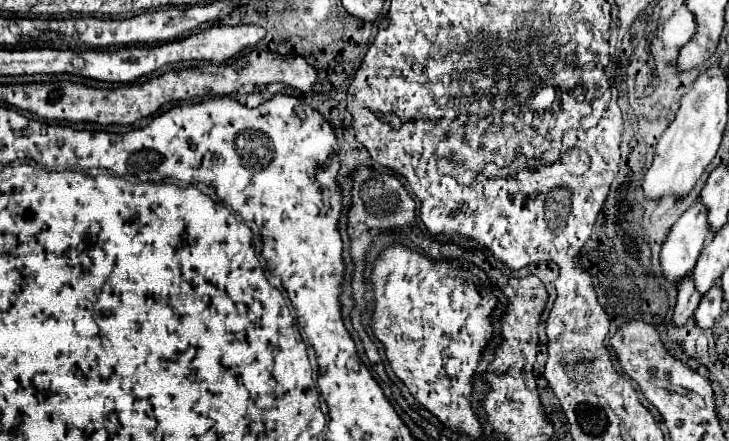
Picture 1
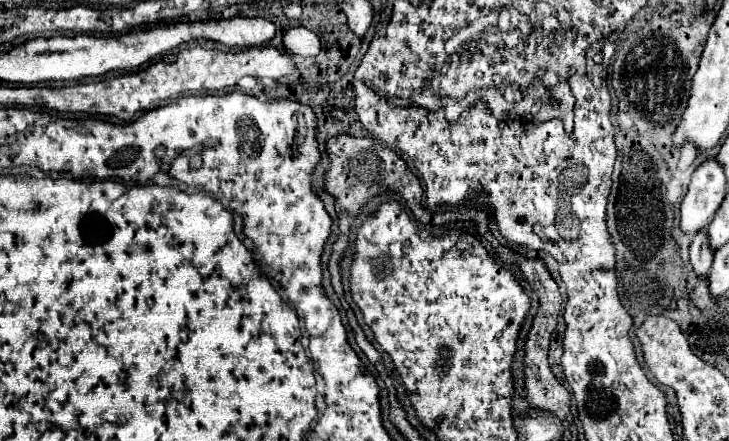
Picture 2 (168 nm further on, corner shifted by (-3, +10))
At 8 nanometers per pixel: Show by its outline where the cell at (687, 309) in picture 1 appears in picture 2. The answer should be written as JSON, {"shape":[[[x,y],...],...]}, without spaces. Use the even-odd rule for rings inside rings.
{"shape":[[[700,231],[700,235],[692,237],[690,263],[692,263],[696,277],[706,277],[712,267],[712,251],[708,247],[708,235],[704,231]]]}

